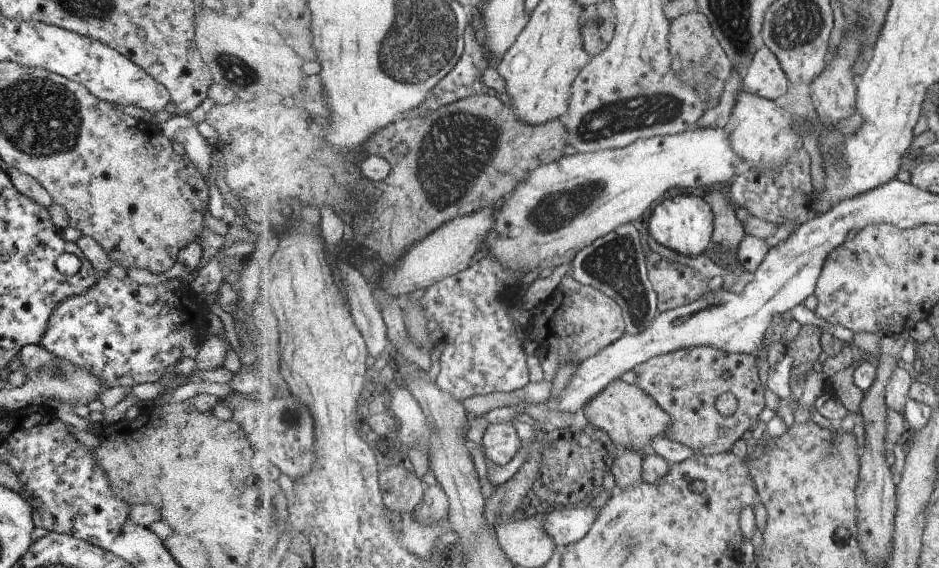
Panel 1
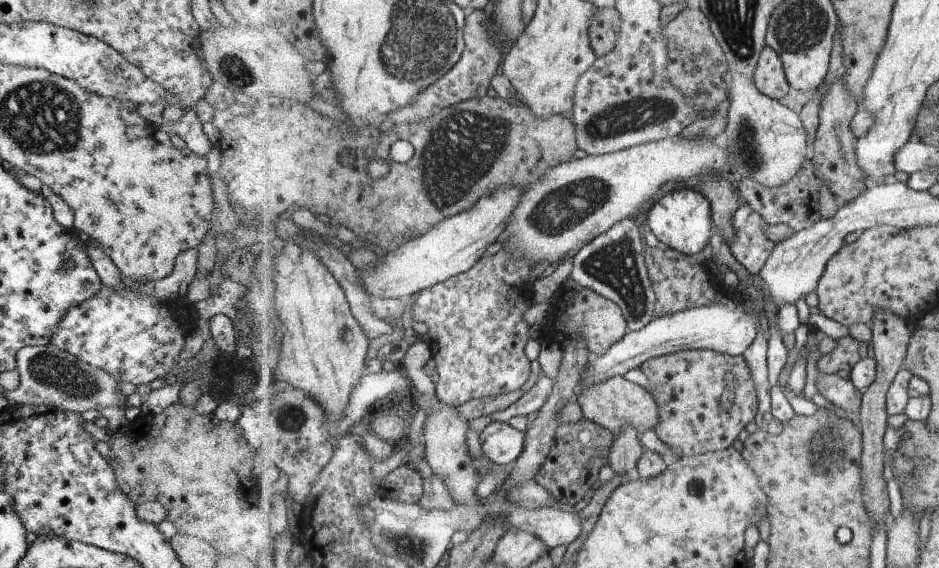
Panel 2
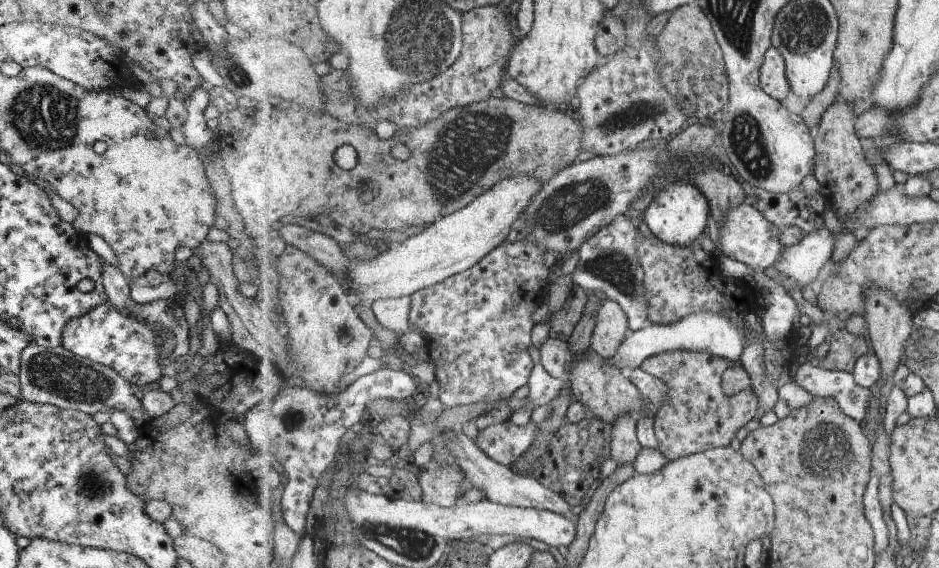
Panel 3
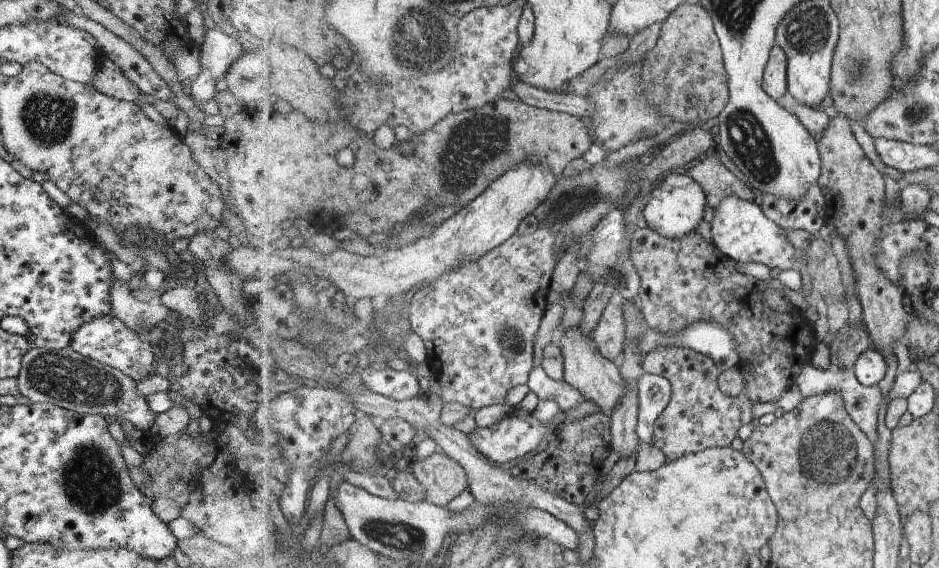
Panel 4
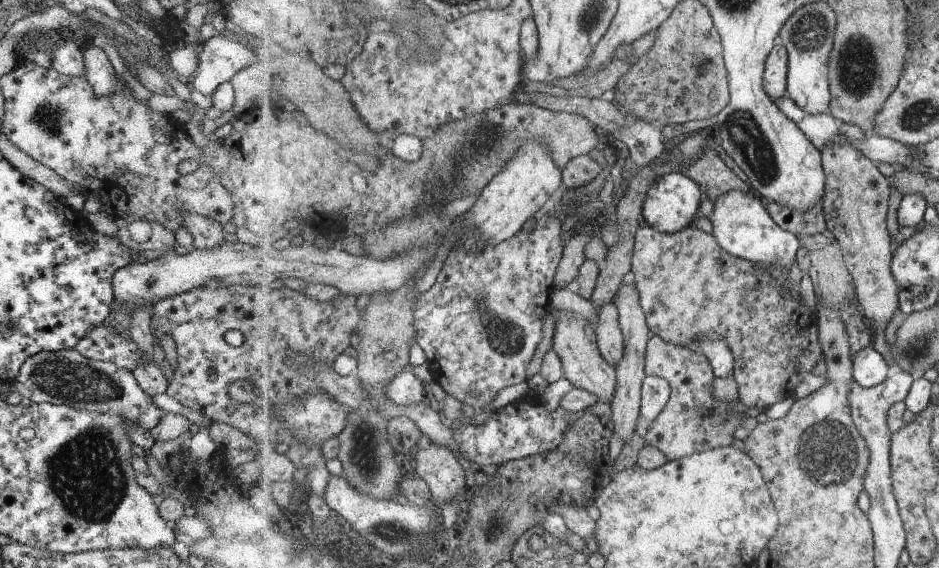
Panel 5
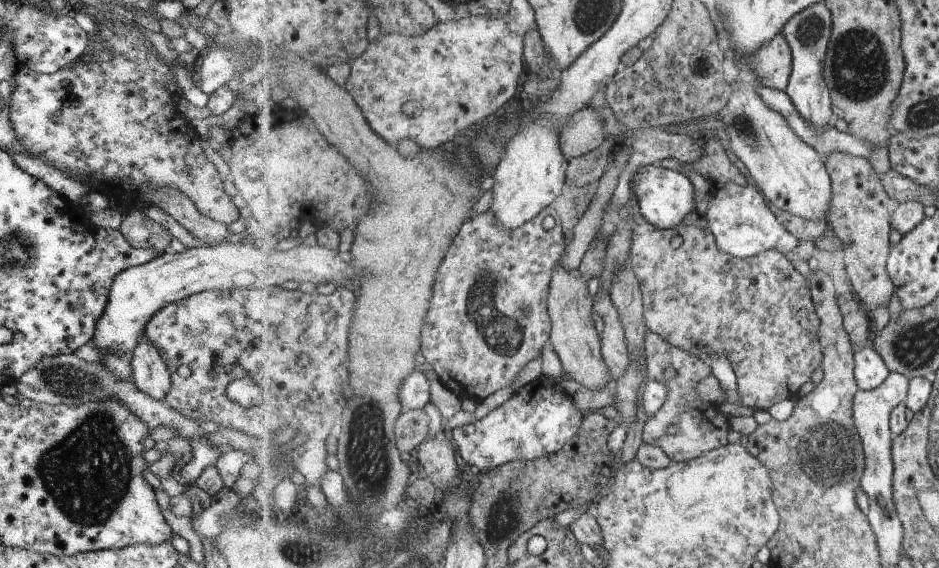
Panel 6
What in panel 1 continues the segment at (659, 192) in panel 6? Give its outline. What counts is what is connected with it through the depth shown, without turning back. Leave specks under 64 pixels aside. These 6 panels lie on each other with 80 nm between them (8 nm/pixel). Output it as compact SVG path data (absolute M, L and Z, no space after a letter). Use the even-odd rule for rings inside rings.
M684 194L671 196L659 203L649 218L649 233L657 242L675 253L697 257L711 247L714 235L714 212L711 204L700 196Z

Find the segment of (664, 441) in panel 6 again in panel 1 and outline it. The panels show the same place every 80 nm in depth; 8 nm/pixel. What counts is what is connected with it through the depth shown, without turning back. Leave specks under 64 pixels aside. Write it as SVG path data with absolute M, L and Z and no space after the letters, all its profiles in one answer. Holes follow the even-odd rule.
M693 347L653 357L633 371L638 376L635 383L653 396L673 420L667 428L670 434L665 437L688 446L695 454L714 455L730 451L743 432L760 426L759 414L765 408L765 390L757 362L753 355L713 347ZM729 391L736 397L737 409L730 417L724 417L717 410L717 398Z

